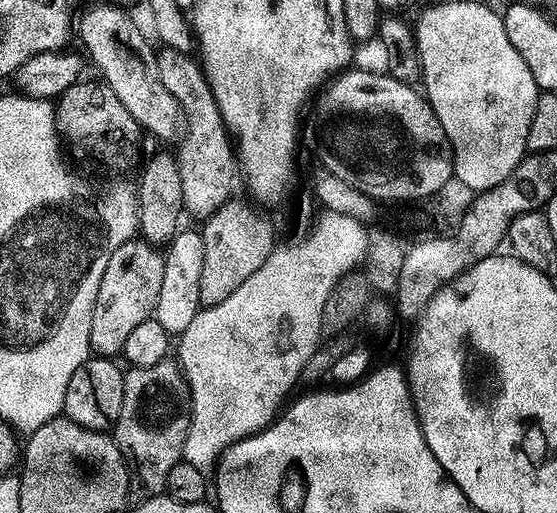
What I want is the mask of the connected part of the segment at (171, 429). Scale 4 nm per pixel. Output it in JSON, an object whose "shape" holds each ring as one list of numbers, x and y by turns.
{"shape":[[164,359,153,367,126,370,121,411,115,421,113,436,127,458,127,468,134,480,138,484,140,481,148,494,159,495,166,490,169,470,183,460,190,426,191,386,174,360]]}

